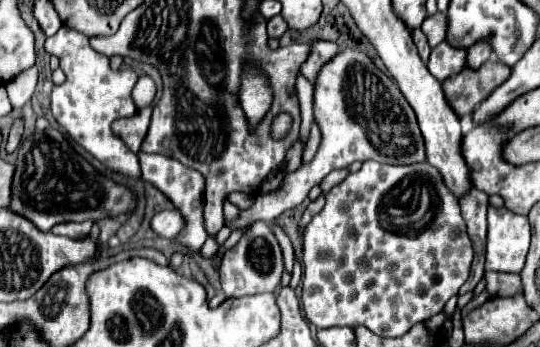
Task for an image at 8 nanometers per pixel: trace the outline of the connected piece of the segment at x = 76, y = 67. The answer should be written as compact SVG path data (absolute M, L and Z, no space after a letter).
M61 26L57 34L53 34L51 38L45 40L45 50L49 56L57 56L59 62L61 62L61 70L65 72L67 76L67 82L61 84L57 88L57 98L59 100L51 100L51 112L53 112L53 118L59 122L59 126L63 126L67 130L67 134L79 142L87 152L91 152L99 162L103 162L107 168L111 170L117 170L117 172L123 172L127 176L133 176L137 178L141 174L139 170L139 160L137 156L125 146L125 142L117 136L113 136L113 130L111 130L111 122L117 120L117 118L129 118L137 112L135 104L133 104L133 98L131 98L131 90L137 82L137 74L133 70L117 70L113 72L109 68L109 58L95 52L91 46L89 46L89 38L83 36L81 32L77 30L71 30L67 26Z

